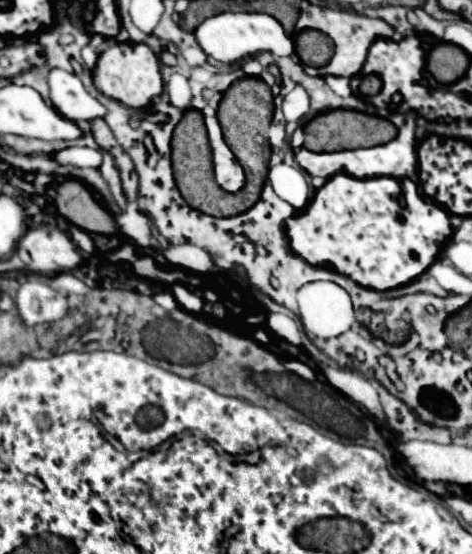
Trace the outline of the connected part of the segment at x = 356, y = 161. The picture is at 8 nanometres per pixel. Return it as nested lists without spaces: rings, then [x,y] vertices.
[[[394,113],[390,115],[390,121],[398,127],[398,137],[392,139],[386,145],[370,147],[370,149],[354,149],[354,151],[336,151],[336,153],[314,153],[308,149],[296,149],[296,161],[300,163],[302,169],[306,169],[310,175],[318,177],[332,177],[336,173],[346,173],[352,177],[416,177],[418,173],[418,155],[416,155],[416,115],[410,113]]]

